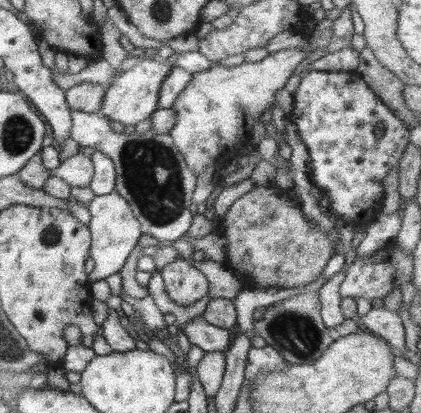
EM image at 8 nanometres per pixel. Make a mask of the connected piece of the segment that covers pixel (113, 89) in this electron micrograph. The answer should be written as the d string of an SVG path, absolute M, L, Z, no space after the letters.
M161 57L142 59L138 65L116 75L113 81L106 86L98 114L108 121L121 122L124 126L136 125L138 122L148 120L150 115L158 109L157 102L162 81L173 66L174 64L170 65Z

